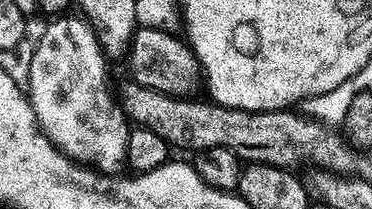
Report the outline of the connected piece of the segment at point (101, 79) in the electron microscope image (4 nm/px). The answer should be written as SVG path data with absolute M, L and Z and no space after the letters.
M67 17L52 18L51 24L40 33L39 40L35 43L35 52L31 55L31 64L27 67L25 94L31 100L31 109L44 137L57 150L74 159L76 163L100 173L122 172L127 161L129 120L126 115L117 113L116 100L112 92L111 95L107 92L108 64L105 62L103 50L83 17L63 18Z

